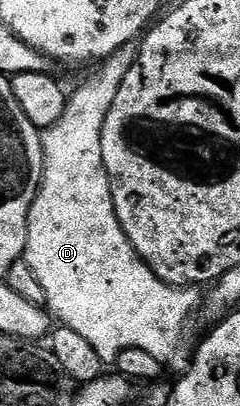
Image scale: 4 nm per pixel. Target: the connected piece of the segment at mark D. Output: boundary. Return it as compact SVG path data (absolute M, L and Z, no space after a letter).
M137 40L127 42L115 50L107 59L96 65L97 73L86 84L78 86L66 99L61 117L41 132L45 169L41 175L41 185L37 187L37 196L29 211L27 222L27 246L23 259L31 266L35 278L39 278L43 291L47 293L47 308L54 317L57 316L64 327L76 330L82 338L91 342L94 350L99 350L102 362L116 361L117 356L128 348L147 350L151 358L158 360L166 369L174 368L177 374L184 373L191 363L191 352L185 349L185 327L197 307L202 307L203 296L196 287L175 288L164 284L138 258L131 246L127 234L119 226L115 206L111 198L109 175L103 166L103 122L127 70L137 60Z

